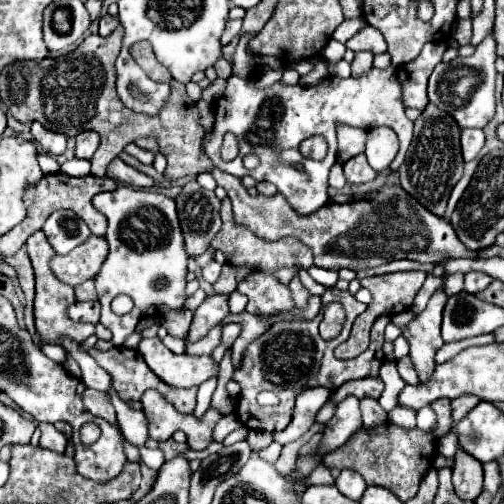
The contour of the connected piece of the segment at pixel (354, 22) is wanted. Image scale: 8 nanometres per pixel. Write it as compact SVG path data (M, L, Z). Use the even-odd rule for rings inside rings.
M361 18L345 19L333 32L332 39L339 40L339 42L347 42L361 28L363 28L363 20Z

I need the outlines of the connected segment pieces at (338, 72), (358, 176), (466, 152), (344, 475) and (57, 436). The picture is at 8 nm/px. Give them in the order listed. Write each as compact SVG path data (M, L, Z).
M322 57L320 60L326 64L330 75L339 76L340 78L348 78L351 76L350 63L346 62L345 60L342 59L336 64L331 64Z
M365 154L353 156L351 160L347 160L343 164L343 168L345 168L347 182L351 182L351 184L363 184L363 182L369 182L369 180L373 180L377 176L377 172L369 166Z
M473 128L463 130L463 132L461 132L463 160L465 160L465 162L473 160L473 158L479 154L479 150L483 148L483 144L485 144L485 134L483 134L483 130L473 130Z
M341 470L339 478L335 480L335 486L339 488L341 494L345 494L351 500L359 500L363 496L365 488L367 488L367 484L361 478L361 474L353 472L353 470Z
M39 424L39 430L41 430L41 440L39 440L41 448L47 448L47 450L53 450L59 454L65 452L65 446L67 446L65 434L57 432L53 424Z

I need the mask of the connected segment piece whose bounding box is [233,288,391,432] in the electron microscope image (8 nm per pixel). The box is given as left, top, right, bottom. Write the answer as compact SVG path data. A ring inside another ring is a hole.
M327 288L325 294L321 296L323 304L329 302L339 302L345 308L345 322L343 322L343 330L337 338L333 340L323 340L319 336L319 322L323 318L323 314L319 312L313 320L309 322L277 322L273 324L267 332L263 332L257 340L253 340L247 350L243 352L241 358L241 366L235 368L233 372L233 380L239 384L241 392L235 400L235 412L239 422L249 428L249 430L267 430L267 432L281 432L285 430L285 426L291 422L293 416L293 404L295 398L301 390L313 388L313 386L329 386L329 388L339 388L343 382L347 380L355 380L355 378L377 378L379 376L379 368L385 362L383 356L383 330L385 326L391 322L391 316L379 316L371 328L371 344L369 348L359 354L353 360L337 360L333 356L333 350L345 342L349 338L353 320L365 312L367 304L357 302L347 290L337 290L337 288ZM261 390L271 390L279 396L279 404L277 406L259 406L257 404L257 394Z

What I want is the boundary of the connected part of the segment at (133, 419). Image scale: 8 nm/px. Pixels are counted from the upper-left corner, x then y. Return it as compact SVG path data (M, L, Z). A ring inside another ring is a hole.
M113 385L110 386L108 394L117 410L117 420L119 420L121 432L125 434L125 440L129 440L135 446L145 446L145 440L149 438L149 434L147 434L147 420L143 418L143 412L133 410L125 402L121 402L117 398Z

